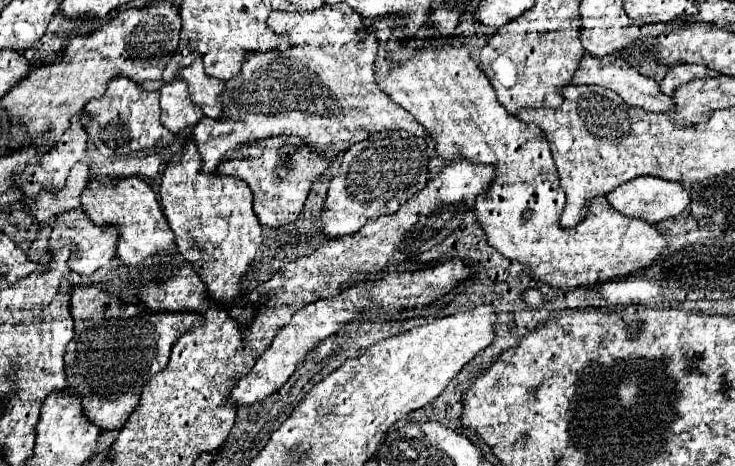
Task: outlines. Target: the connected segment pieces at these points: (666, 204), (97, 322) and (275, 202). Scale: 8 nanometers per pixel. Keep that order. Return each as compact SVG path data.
M635 178L623 186L617 186L611 194L607 194L607 200L623 216L643 218L649 224L657 224L665 218L679 216L691 202L691 194L679 182L663 182L663 178Z
M73 284L69 294L75 336L65 354L67 392L81 398L85 418L101 432L119 430L135 410L143 386L167 366L171 346L183 332L199 326L201 318L189 312L149 312L135 304L125 304L93 284Z
M269 138L259 140L251 146L242 146L239 150L231 150L227 155L239 155L237 157L230 156L225 162L219 164L217 174L221 176L237 176L239 180L247 182L251 192L253 192L253 210L259 218L259 222L263 226L269 228L279 228L283 224L289 224L293 220L297 220L297 214L303 210L305 198L311 190L311 184L329 168L329 160L321 158L317 150L299 144L299 138Z

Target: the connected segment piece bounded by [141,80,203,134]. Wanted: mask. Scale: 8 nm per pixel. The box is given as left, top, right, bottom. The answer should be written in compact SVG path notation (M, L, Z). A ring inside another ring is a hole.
M183 80L175 82L143 82L145 90L161 90L161 124L177 134L183 130L189 130L189 126L197 126L203 120L203 110L189 98L187 84Z

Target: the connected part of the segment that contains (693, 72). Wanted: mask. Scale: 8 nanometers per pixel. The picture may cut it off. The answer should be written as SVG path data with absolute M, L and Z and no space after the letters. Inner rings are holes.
M677 64L677 66L669 68L665 80L661 82L661 92L667 94L667 96L671 96L677 90L677 86L681 86L681 84L687 84L687 82L695 79L716 77L719 75L719 72L703 66L703 64Z

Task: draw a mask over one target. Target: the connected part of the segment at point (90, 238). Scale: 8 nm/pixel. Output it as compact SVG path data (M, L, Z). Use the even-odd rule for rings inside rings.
M71 210L71 212L65 212L61 216L57 216L55 220L55 226L53 226L53 232L51 232L51 238L49 238L49 252L53 250L59 250L63 246L69 246L71 248L71 256L67 260L69 268L77 274L83 274L83 276L91 276L97 268L105 266L113 256L115 256L115 228L99 228L95 226L87 214L83 210Z

